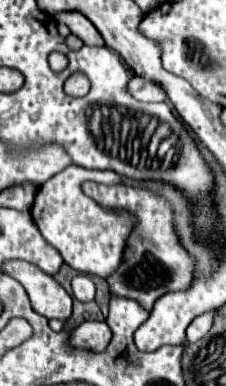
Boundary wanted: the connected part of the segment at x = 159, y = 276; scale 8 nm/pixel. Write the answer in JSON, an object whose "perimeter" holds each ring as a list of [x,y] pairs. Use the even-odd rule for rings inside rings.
{"perimeter":[[[93,181],[83,183],[83,191],[99,201],[103,207],[109,209],[127,209],[139,217],[139,225],[135,227],[135,233],[131,233],[131,241],[127,243],[127,253],[123,257],[123,267],[119,267],[119,273],[111,277],[109,291],[121,297],[131,297],[147,311],[151,311],[153,303],[171,291],[187,291],[193,283],[195,275],[195,257],[191,257],[185,247],[179,243],[179,235],[175,231],[173,223],[173,209],[171,205],[157,195],[151,189],[145,187],[133,187],[133,185],[99,185]]]}

